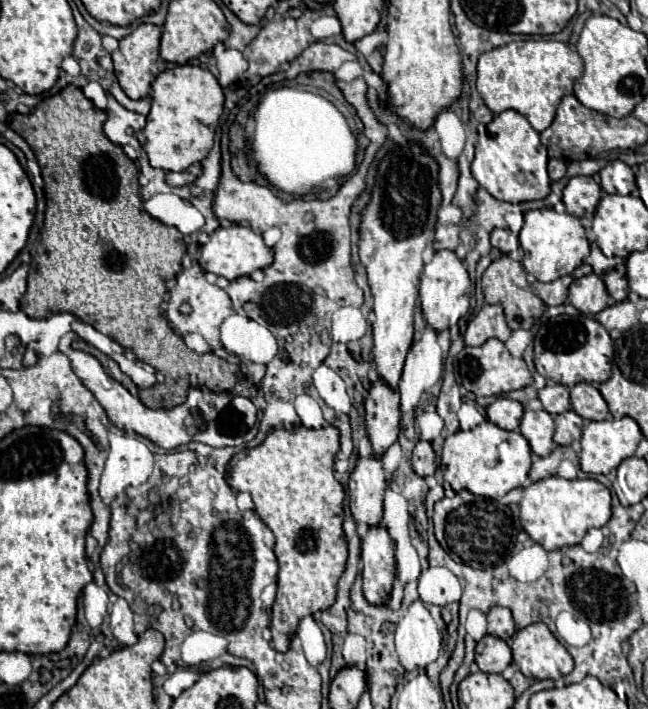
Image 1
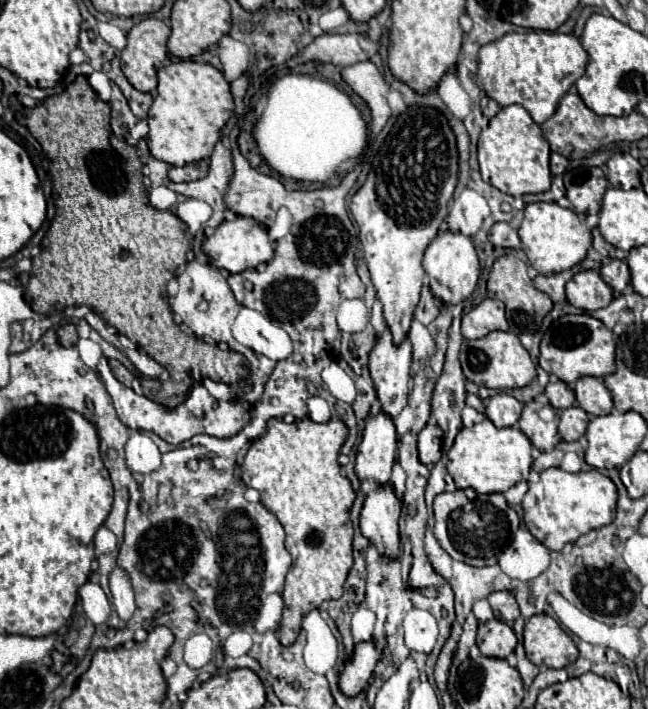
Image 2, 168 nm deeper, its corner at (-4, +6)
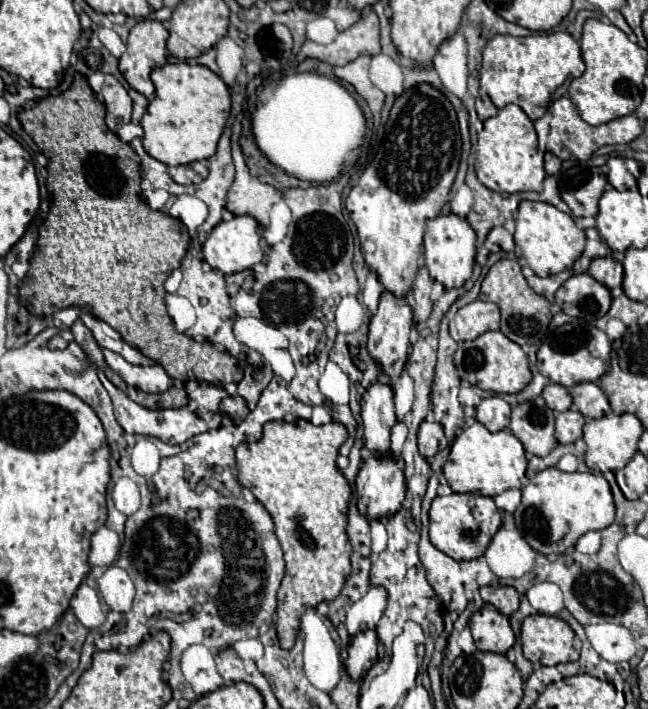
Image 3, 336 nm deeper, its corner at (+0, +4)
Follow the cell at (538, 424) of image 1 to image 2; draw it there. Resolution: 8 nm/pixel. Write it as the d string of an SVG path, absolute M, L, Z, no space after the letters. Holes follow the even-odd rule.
M536 400L526 402L522 416L520 416L520 430L528 436L528 440L542 452L550 452L554 450L554 446L560 442L560 434L558 434L558 414L552 420L544 420L542 418L542 404L538 404Z

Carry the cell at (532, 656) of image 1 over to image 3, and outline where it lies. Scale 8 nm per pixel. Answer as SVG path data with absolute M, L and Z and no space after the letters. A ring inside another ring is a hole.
M532 614L522 622L522 646L524 656L542 666L556 666L562 662L576 662L578 652L574 648L574 630L558 616Z

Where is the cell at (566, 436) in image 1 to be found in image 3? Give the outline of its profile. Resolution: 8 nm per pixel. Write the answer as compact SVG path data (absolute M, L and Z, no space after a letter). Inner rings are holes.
M566 410L556 414L556 440L560 444L572 444L582 438L584 416L578 410Z

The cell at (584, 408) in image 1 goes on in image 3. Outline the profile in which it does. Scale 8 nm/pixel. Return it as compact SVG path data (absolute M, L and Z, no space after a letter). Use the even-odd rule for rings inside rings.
M594 382L576 384L568 392L574 400L574 408L578 412L582 412L586 418L602 418L606 412L610 412L610 404L608 404L606 394Z

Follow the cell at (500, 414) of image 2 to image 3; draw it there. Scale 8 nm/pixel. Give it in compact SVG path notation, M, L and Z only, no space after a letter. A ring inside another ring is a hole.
M488 396L478 404L478 422L490 432L506 430L510 424L510 406L500 396Z

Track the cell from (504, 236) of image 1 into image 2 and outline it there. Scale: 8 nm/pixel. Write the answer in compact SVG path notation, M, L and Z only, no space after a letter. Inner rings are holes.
M498 222L498 224L492 226L492 230L488 234L488 240L494 246L500 246L500 248L512 248L512 250L520 248L518 232L510 224L504 224L504 222Z

